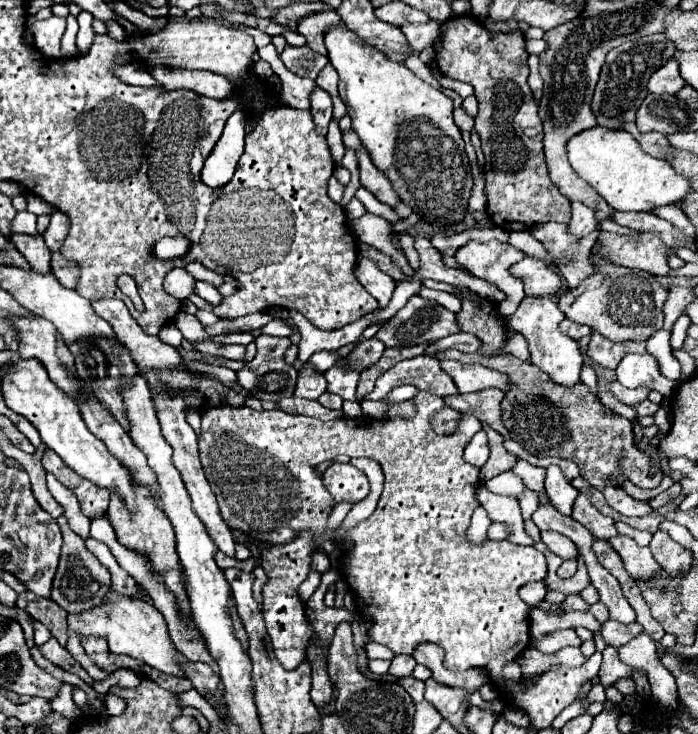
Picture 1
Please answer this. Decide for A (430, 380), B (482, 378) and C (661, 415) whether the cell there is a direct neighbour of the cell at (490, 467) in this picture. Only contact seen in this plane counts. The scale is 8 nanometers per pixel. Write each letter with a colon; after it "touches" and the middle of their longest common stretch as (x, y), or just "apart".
A: apart
B: apart
C: apart

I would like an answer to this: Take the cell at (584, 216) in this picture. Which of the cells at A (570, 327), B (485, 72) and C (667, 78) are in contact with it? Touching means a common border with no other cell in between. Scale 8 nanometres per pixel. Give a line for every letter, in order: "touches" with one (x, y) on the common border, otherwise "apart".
A: apart
B: touches (571, 212)
C: apart

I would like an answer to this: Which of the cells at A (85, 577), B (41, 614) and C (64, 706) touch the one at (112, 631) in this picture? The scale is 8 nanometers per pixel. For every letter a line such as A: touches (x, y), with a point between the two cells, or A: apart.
A: touches (93, 607)
B: touches (67, 629)
C: apart

